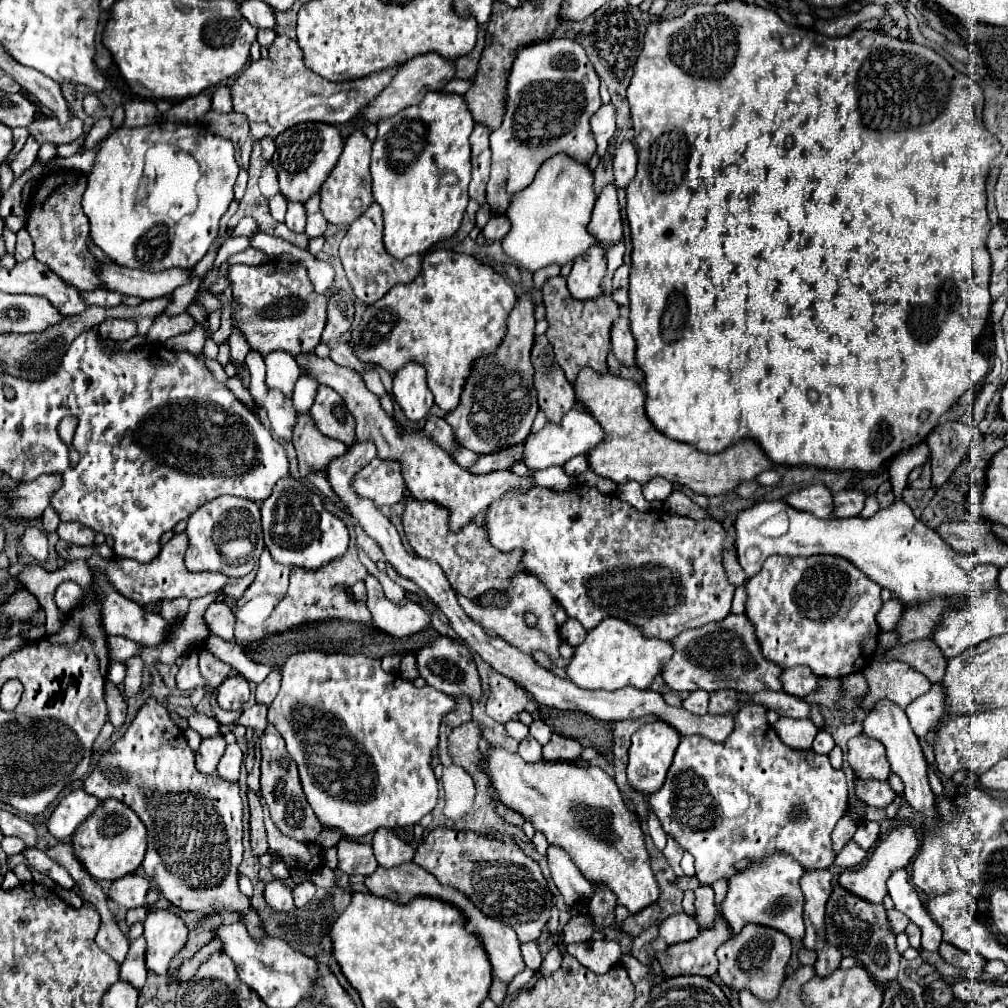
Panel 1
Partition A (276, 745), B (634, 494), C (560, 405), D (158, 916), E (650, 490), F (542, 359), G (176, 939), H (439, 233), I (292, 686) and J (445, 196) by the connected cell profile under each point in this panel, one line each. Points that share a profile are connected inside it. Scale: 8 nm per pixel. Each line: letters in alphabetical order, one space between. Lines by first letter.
A
B
C F
D G
E
H J
I

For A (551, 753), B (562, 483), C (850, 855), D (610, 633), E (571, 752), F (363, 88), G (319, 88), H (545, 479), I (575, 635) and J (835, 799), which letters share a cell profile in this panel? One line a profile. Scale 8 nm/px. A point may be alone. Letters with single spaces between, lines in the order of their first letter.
A E
B H
C
D
F G
I
J

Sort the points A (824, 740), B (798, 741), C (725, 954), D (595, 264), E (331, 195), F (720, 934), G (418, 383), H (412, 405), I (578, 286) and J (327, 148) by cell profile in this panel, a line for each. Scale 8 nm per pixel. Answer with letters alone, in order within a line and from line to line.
A
B
C
D I
E
F
G H
J

